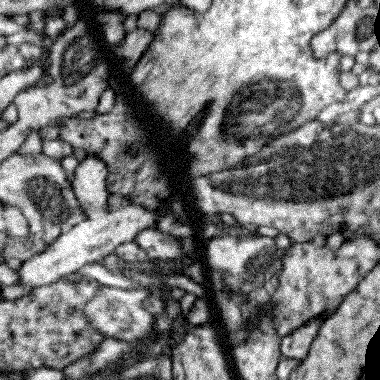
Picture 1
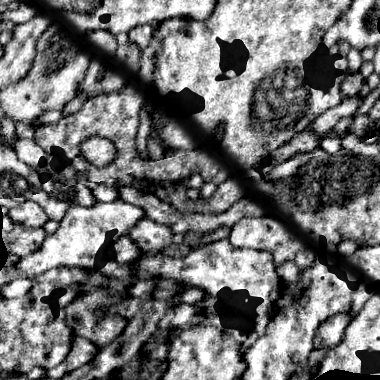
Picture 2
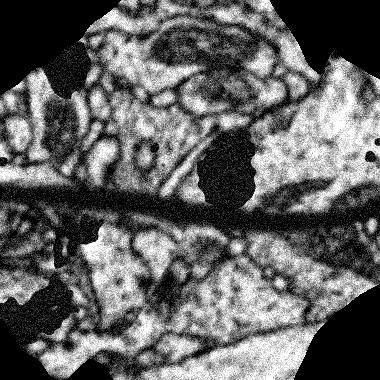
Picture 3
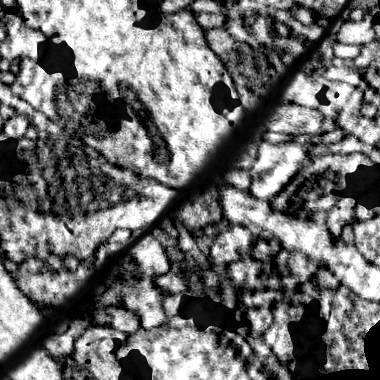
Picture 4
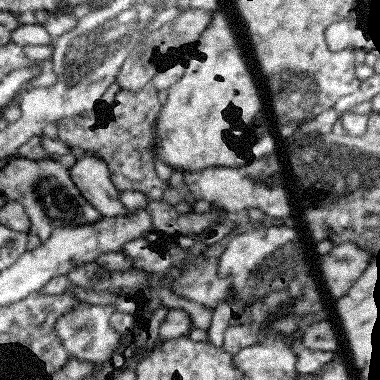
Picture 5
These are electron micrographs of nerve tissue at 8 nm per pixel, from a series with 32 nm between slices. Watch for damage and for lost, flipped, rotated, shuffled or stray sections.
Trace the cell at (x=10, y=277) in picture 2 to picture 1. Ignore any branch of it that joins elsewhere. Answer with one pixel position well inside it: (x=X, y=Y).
(x=1, y=272)

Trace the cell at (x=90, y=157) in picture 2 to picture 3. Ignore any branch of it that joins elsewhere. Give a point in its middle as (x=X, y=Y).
(x=145, y=156)

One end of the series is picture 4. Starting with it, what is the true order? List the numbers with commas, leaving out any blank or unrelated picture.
4, 5, 1, 3, 2

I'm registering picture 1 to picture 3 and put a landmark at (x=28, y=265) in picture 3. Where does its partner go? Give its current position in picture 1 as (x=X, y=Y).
(x=185, y=330)

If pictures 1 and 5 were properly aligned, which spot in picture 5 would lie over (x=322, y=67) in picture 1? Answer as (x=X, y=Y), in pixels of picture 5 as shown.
(x=337, y=57)

